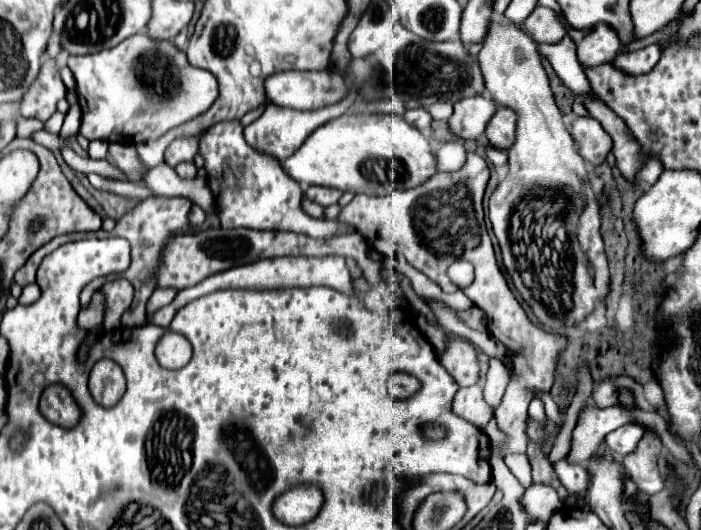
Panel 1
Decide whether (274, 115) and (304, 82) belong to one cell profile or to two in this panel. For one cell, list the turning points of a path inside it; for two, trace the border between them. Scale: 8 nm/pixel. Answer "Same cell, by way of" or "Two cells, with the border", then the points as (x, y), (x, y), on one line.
Two cells, with the border (268, 102), (282, 108), (310, 111), (337, 104), (349, 93)

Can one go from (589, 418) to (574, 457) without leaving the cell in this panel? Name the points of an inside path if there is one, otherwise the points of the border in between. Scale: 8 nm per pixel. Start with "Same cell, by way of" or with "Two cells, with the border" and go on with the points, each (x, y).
Same cell, by way of (589, 438)

